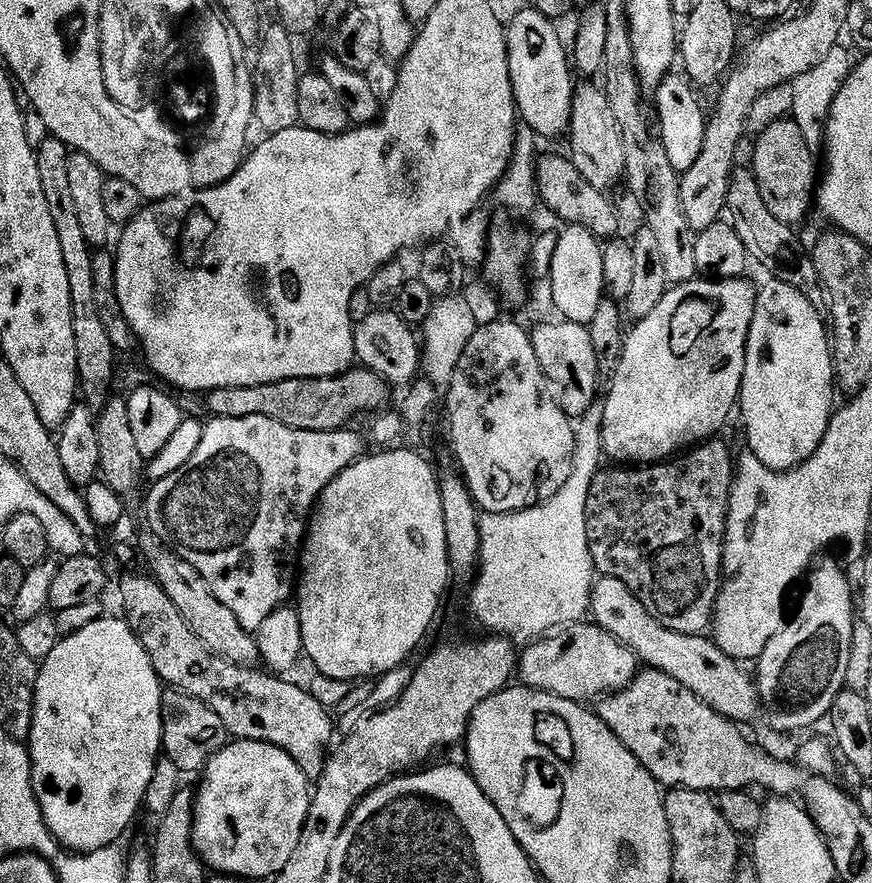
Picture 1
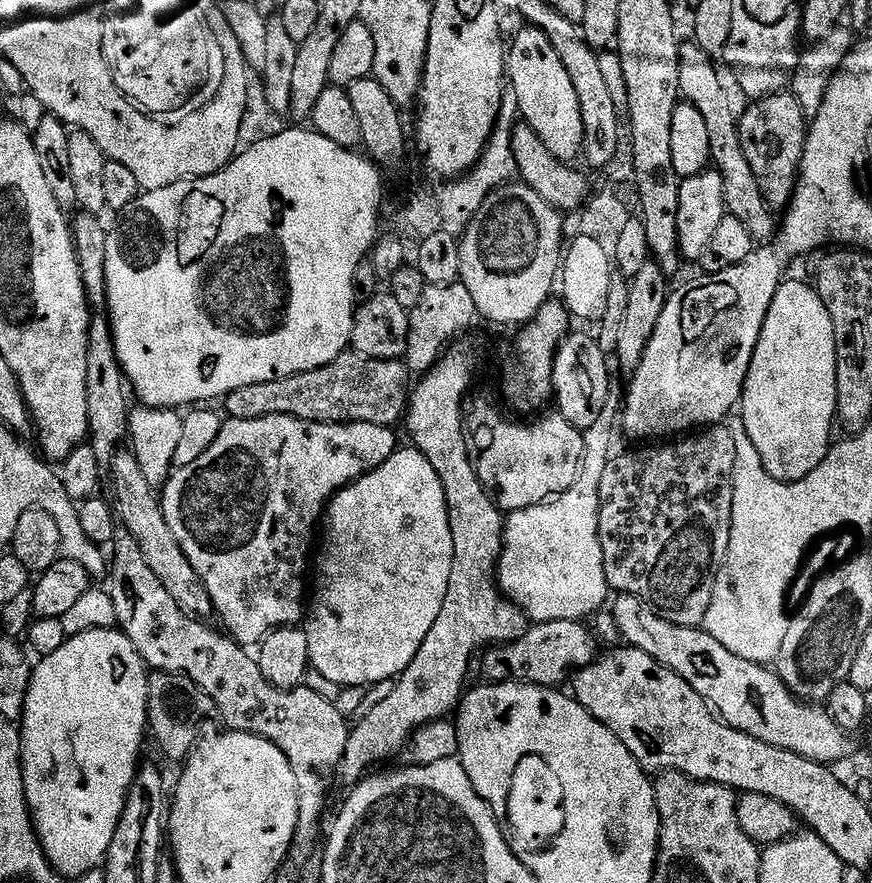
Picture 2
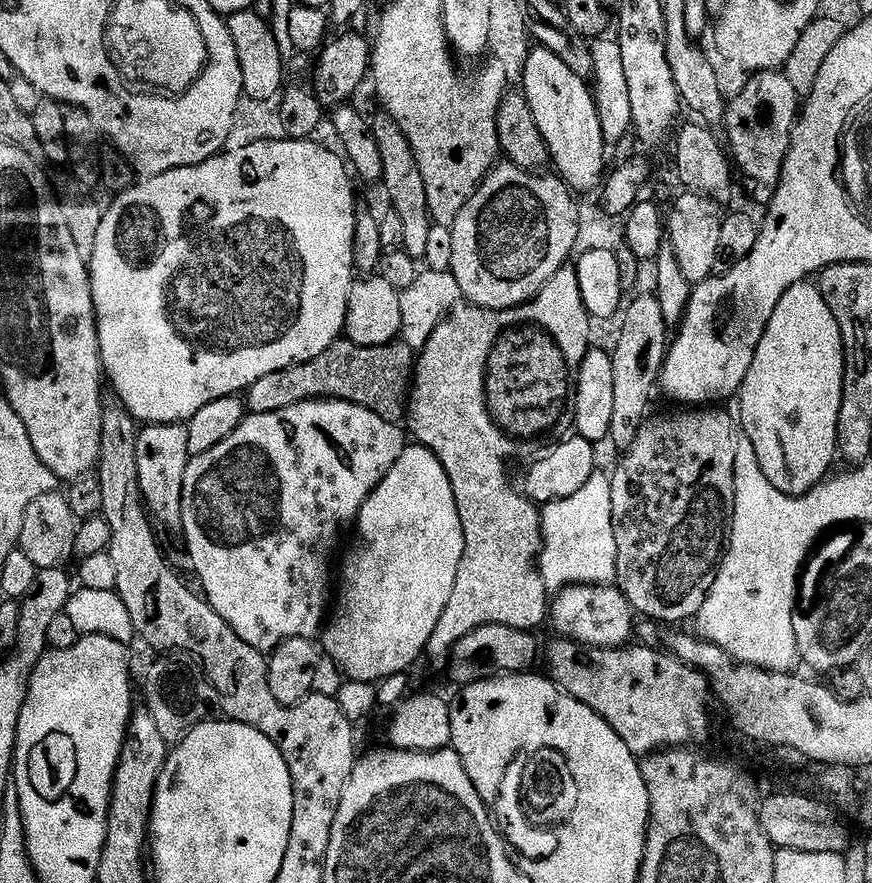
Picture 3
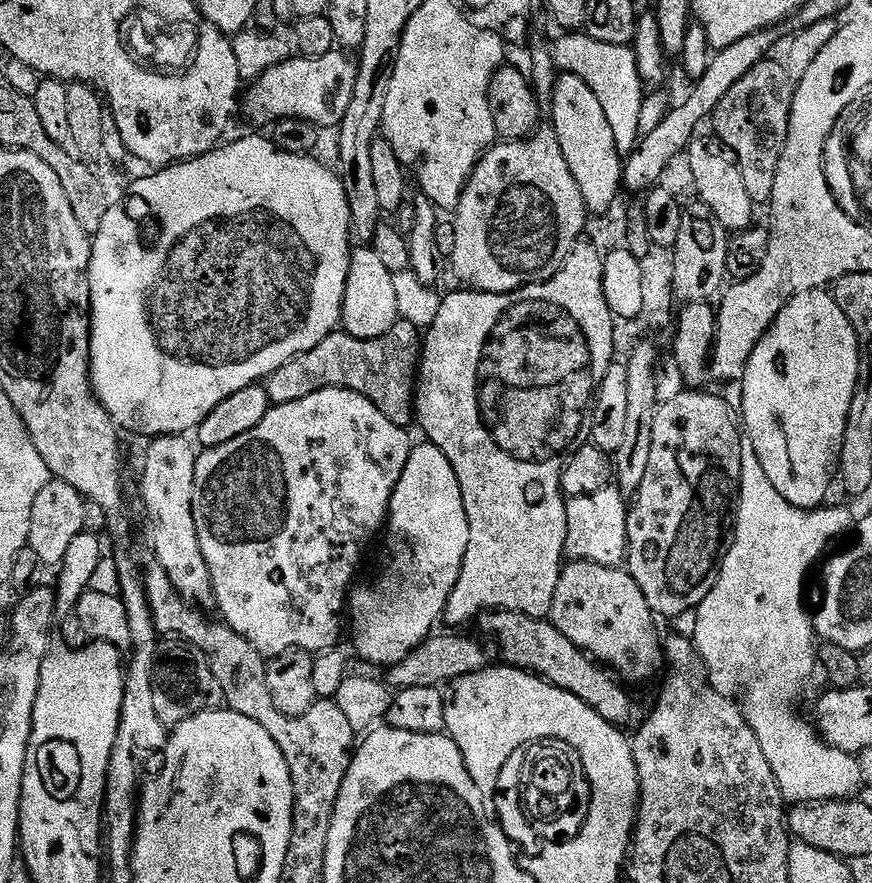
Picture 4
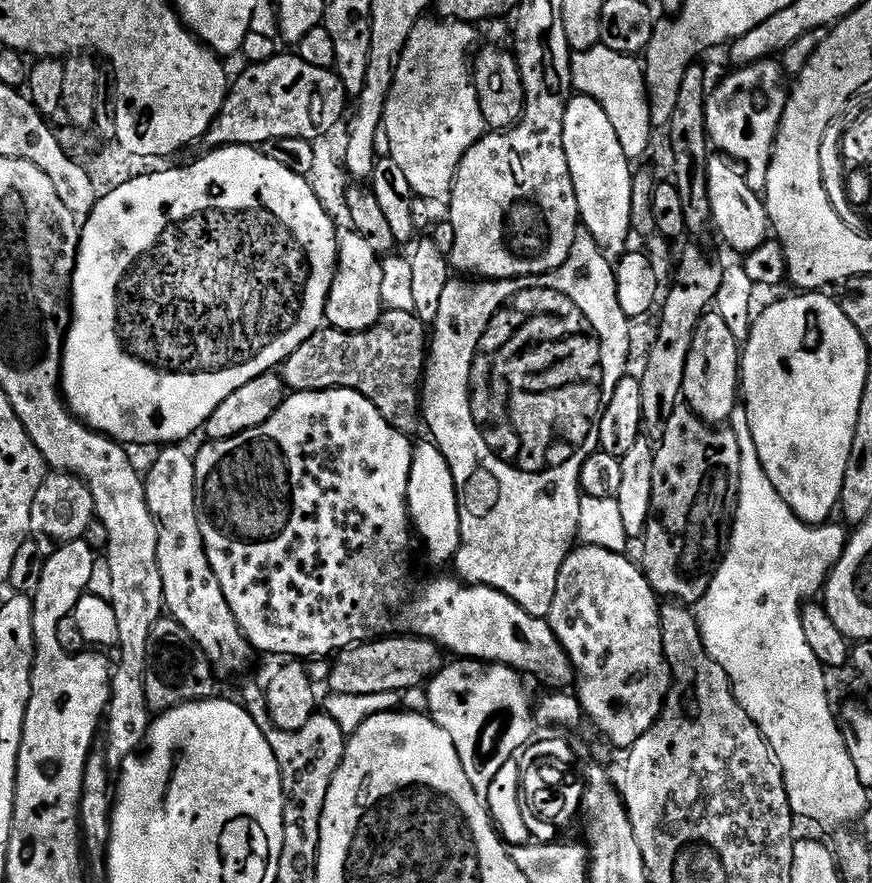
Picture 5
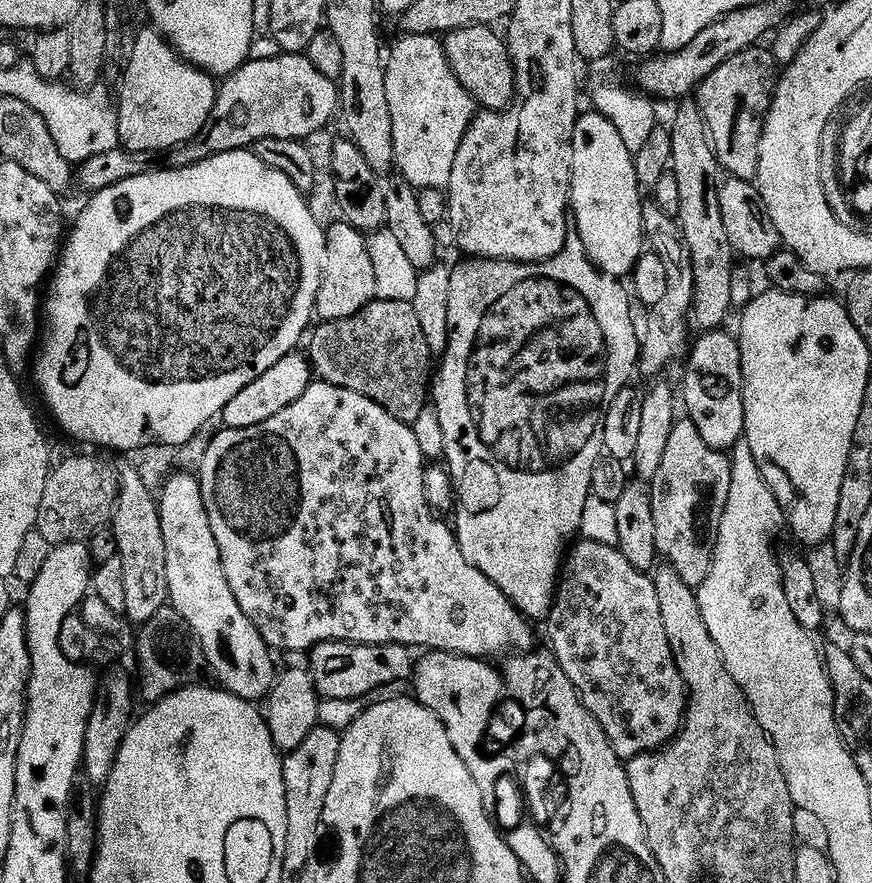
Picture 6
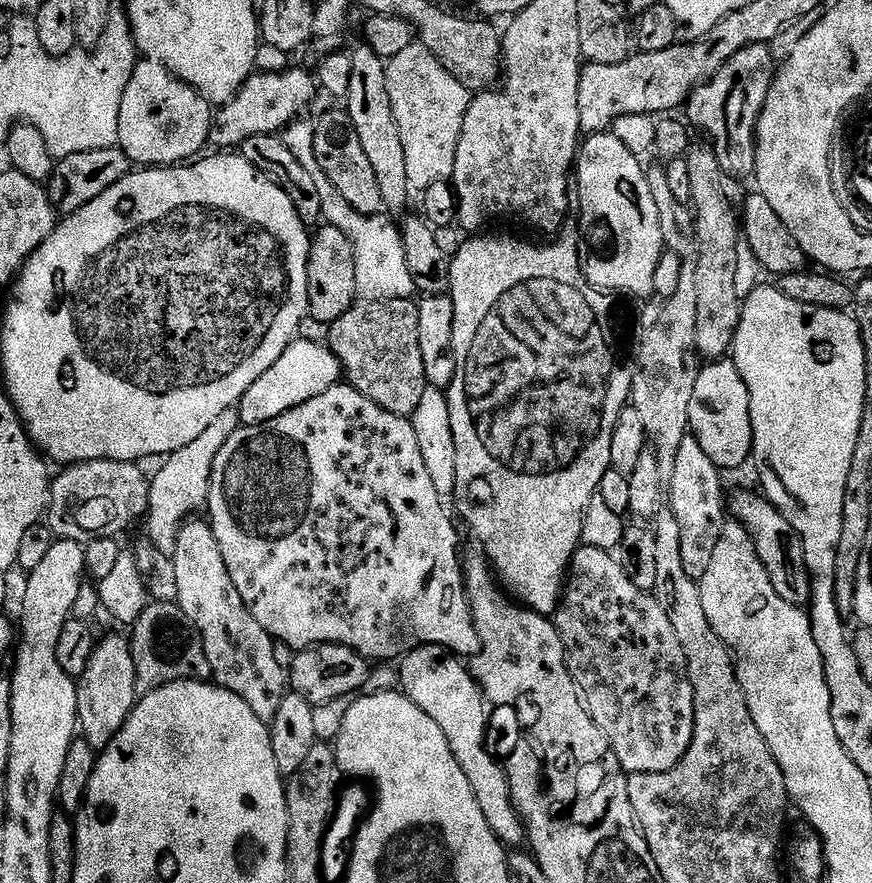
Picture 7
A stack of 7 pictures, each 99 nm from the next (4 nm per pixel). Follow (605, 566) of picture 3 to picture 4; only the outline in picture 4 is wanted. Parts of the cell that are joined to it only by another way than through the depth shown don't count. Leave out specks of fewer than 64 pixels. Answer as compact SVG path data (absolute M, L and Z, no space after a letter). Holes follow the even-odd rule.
M600 488L589 496L574 496L564 509L564 550L572 560L589 560L607 568L620 568L628 554L626 500L612 489Z

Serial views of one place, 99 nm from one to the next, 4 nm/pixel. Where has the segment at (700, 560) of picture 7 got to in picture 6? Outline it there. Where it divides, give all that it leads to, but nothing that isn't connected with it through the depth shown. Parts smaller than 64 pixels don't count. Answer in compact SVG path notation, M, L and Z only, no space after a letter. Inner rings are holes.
M687 418L677 419L670 430L670 442L666 442L666 455L658 474L650 482L650 495L656 531L656 551L686 582L686 586L700 589L710 578L710 566L714 562L714 550L718 542L718 530L722 526L722 514L726 514L726 498L734 487L732 462L725 453L706 446L698 426Z

